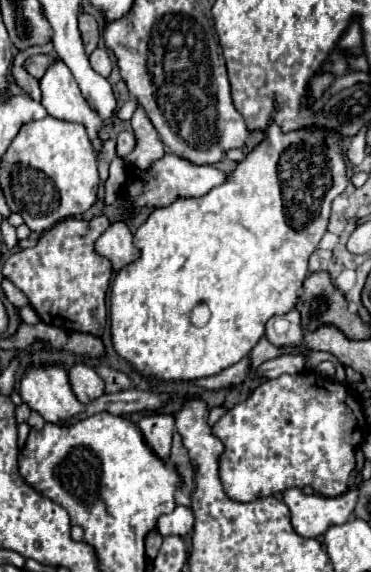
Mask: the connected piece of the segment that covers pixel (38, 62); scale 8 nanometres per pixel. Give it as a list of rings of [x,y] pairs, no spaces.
[[[46,54],[32,56],[32,58],[28,58],[28,60],[24,62],[24,68],[26,68],[26,72],[28,72],[30,76],[34,76],[36,80],[40,80],[40,78],[44,76],[48,64],[52,62],[52,58],[54,58],[54,56],[46,56]]]

